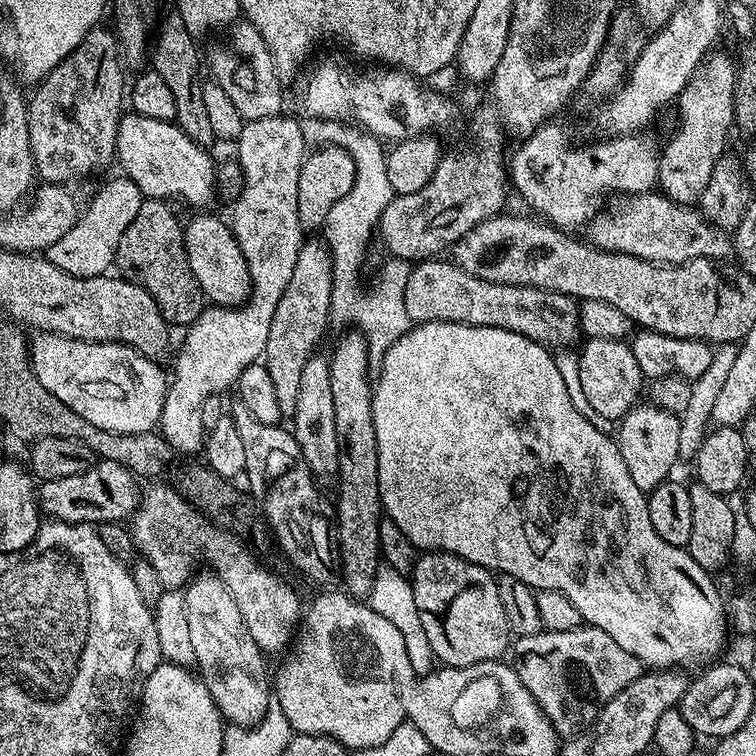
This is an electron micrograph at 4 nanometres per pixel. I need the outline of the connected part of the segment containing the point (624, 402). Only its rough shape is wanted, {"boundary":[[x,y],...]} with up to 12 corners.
{"boundary":[[588,338],[578,382],[591,415],[619,422],[642,396],[631,343]]}

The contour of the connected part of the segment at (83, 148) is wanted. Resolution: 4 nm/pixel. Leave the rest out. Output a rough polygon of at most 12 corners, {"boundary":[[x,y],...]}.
{"boundary":[[93,30],[28,106],[36,176],[67,185],[116,154],[126,80]]}

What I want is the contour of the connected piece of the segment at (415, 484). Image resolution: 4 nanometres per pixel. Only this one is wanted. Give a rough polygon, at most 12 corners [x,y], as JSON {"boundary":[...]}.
{"boundary":[[417,324],[372,390],[387,519],[648,670],[725,597],[547,347]]}

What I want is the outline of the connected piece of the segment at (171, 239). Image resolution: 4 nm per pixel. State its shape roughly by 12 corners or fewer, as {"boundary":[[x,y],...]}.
{"boundary":[[142,200],[114,268],[148,291],[169,326],[206,301],[186,258],[182,220]]}

